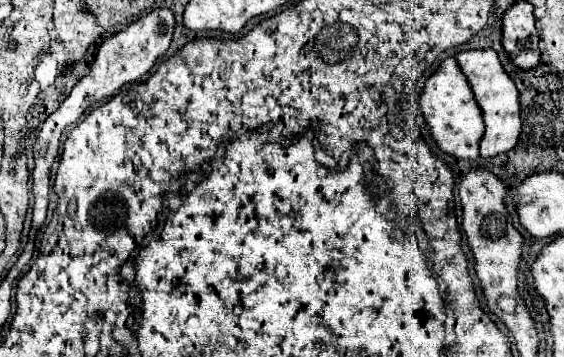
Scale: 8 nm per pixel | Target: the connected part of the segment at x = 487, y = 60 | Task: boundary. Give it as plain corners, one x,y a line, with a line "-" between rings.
492,48
464,50
464,52
456,54
456,60
458,60
462,72
466,74
468,82
474,90
478,106
482,108
486,132
484,132
484,138
480,142
480,154
484,158
490,158
490,156
498,156
498,154
512,150
518,144
518,138
522,132
520,92
516,90
516,84
512,82
512,78
504,72
498,54

